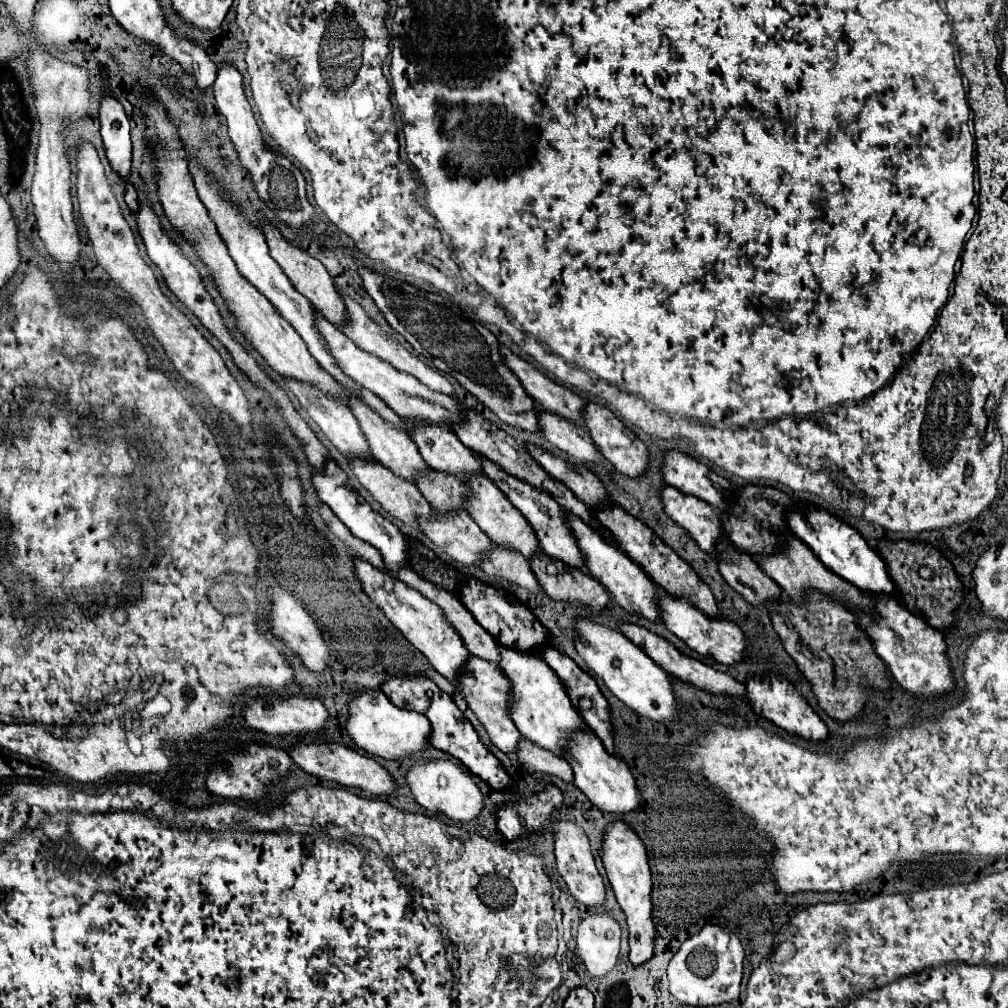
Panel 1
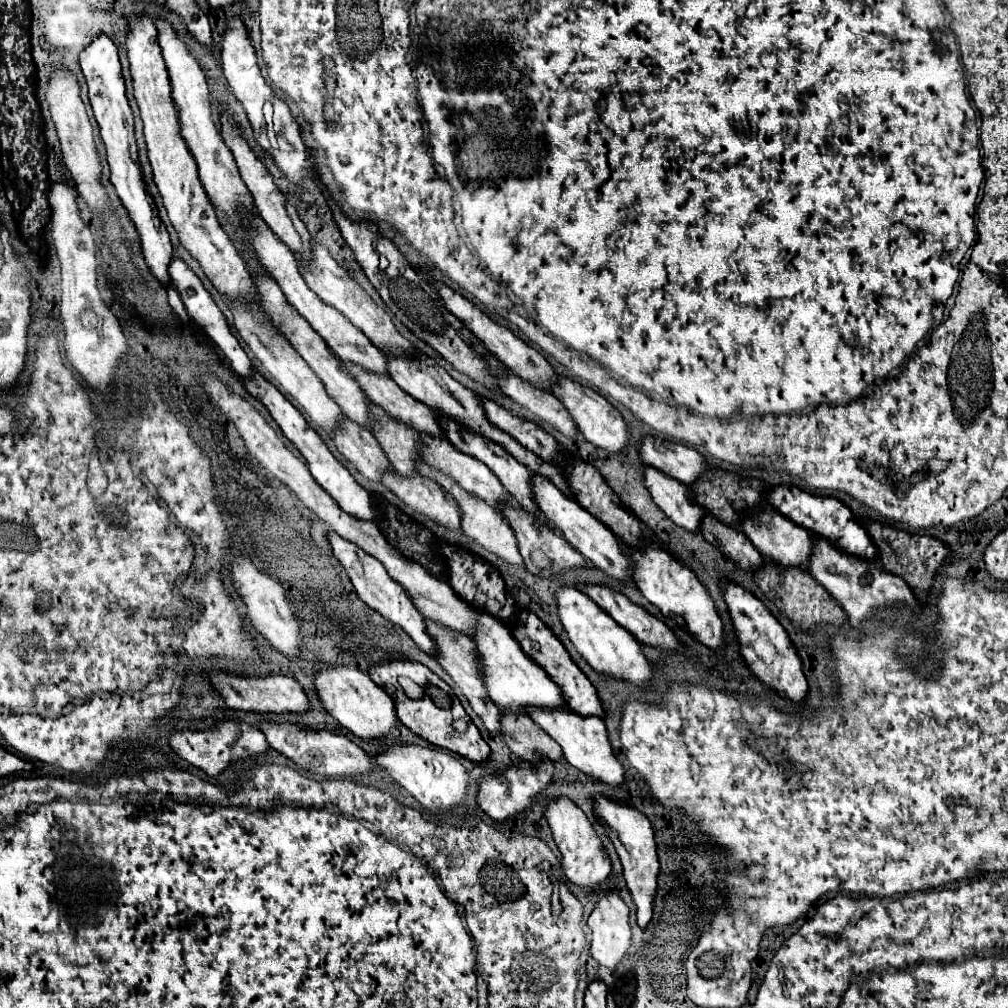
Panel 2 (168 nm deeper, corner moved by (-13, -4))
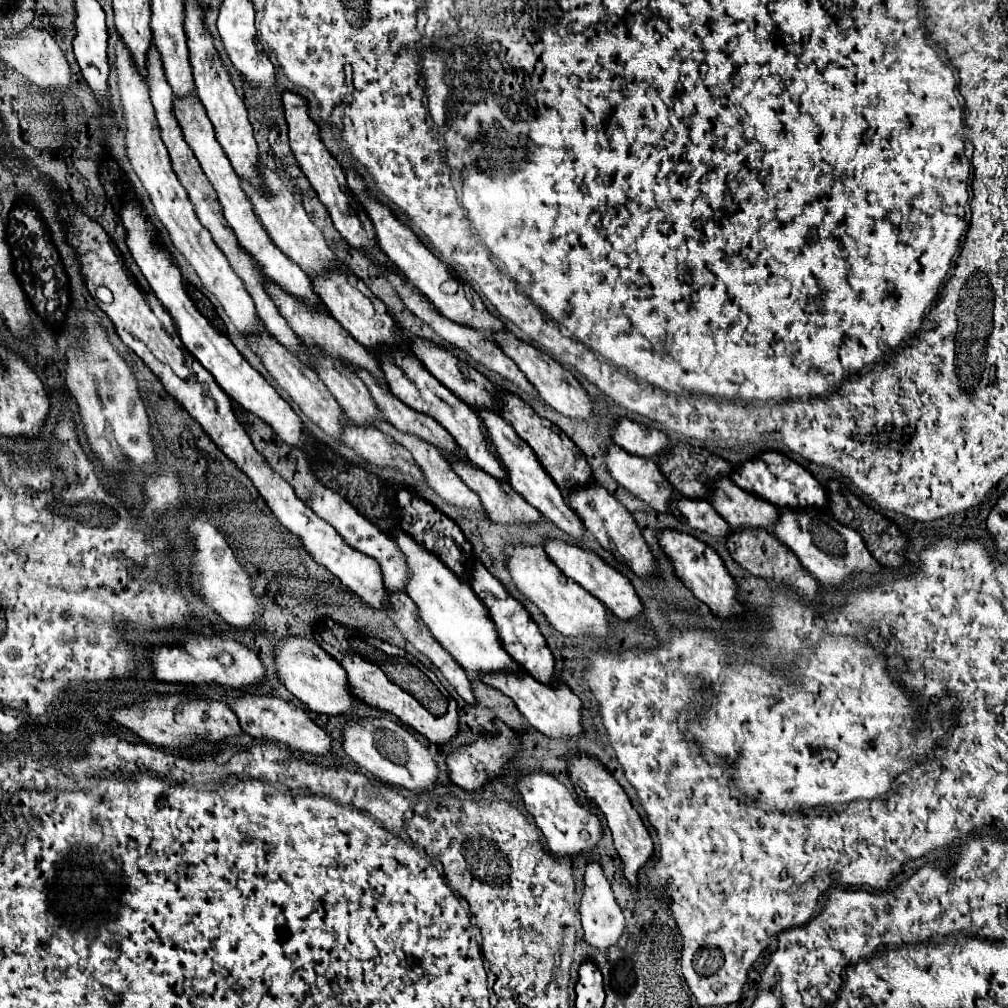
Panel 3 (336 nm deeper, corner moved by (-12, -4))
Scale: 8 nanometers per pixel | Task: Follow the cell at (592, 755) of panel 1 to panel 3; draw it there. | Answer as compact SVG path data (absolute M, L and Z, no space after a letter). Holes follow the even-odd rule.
M486 675L482 677L482 681L498 691L502 691L506 697L510 697L514 701L514 705L518 707L518 711L526 717L528 725L532 725L534 729L538 729L540 733L544 733L550 739L574 739L574 737L582 737L584 735L584 727L582 727L582 701L568 689L568 685L560 683L556 687L550 685L542 685L540 681L536 681L534 677L526 675L524 677L516 677L516 675Z

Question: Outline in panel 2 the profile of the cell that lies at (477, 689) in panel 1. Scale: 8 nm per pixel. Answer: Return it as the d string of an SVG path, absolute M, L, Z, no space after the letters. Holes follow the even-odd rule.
M425 619L425 627L429 631L429 637L435 643L435 659L441 665L441 669L453 679L453 683L463 691L463 695L469 699L473 711L477 713L477 717L485 723L485 727L491 733L499 733L497 731L497 723L499 723L499 709L497 705L489 699L485 685L481 685L479 681L479 671L477 671L477 653L475 653L475 643L471 641L471 637L465 637L459 631L453 631L451 627L441 627L441 623L433 621L433 619Z

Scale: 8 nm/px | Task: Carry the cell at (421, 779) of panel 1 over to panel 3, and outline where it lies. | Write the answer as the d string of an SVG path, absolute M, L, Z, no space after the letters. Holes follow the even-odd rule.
M380 717L364 719L360 723L350 723L344 727L344 751L368 773L378 777L384 783L390 783L400 789L414 793L430 791L438 781L438 765L426 745L422 745L408 729L402 727L398 719Z

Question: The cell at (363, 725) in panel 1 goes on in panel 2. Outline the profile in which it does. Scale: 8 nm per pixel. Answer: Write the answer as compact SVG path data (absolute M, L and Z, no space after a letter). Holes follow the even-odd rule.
M327 665L325 669L321 669L315 675L313 687L319 695L319 701L321 701L323 709L333 719L337 719L345 729L353 731L361 739L381 737L381 735L389 733L391 729L395 729L399 725L399 719L395 715L393 699L385 691L381 691L381 687L371 683L371 679L365 673L355 671L353 667Z

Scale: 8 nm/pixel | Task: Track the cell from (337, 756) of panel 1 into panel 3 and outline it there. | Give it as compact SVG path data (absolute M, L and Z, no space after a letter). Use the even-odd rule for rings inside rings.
M242 695L238 699L230 699L228 707L238 715L242 729L256 737L274 743L284 743L288 749L296 749L300 753L310 753L316 757L328 757L332 753L332 737L318 727L302 707L288 703L276 697L258 697L258 695Z

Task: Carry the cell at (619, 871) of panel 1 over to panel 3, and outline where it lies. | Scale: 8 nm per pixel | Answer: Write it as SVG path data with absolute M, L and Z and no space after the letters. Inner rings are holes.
M588 755L568 757L568 773L570 773L570 779L572 779L576 791L582 791L584 797L592 799L596 803L596 807L606 815L608 827L610 827L612 837L614 837L614 847L616 847L616 851L624 863L624 875L630 881L632 889L638 891L638 871L646 865L646 861L654 853L654 845L652 845L648 829L642 823L642 817L632 807L628 795L616 783L616 779L610 775L610 771L604 765L600 765L596 759L592 759Z

